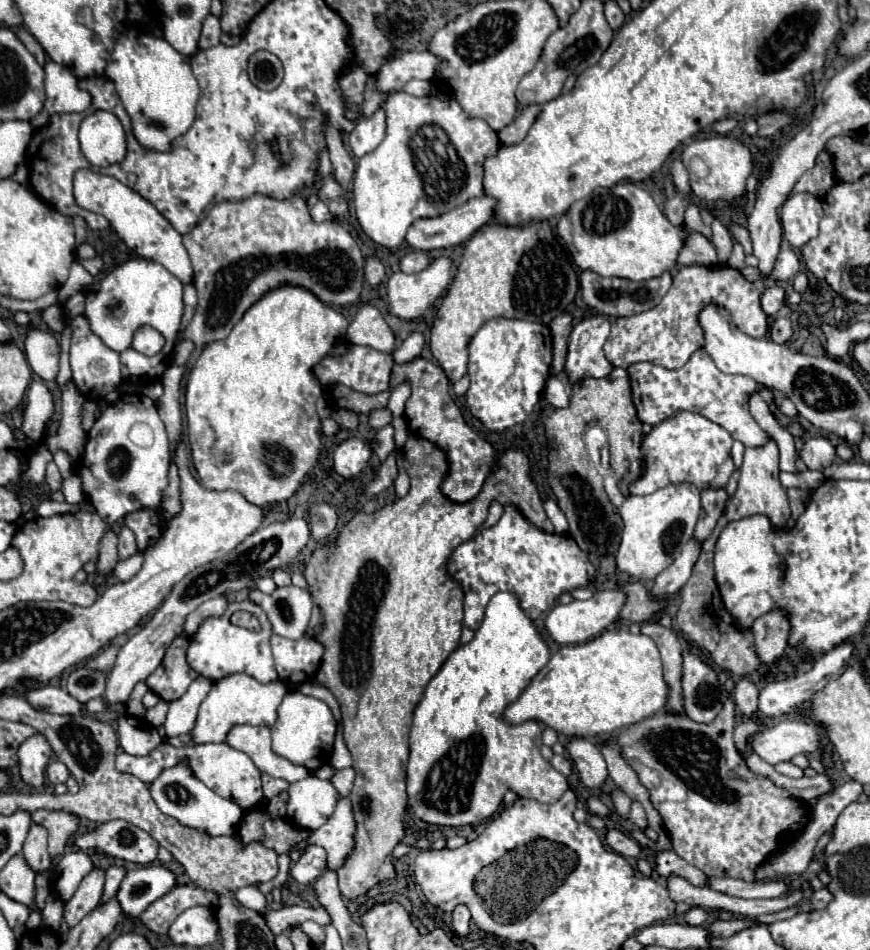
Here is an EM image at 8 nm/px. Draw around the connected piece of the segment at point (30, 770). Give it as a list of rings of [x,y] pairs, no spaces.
[[[35,734],[19,746],[19,776],[31,788],[41,788],[45,784],[45,768],[51,760],[51,746],[41,736]]]

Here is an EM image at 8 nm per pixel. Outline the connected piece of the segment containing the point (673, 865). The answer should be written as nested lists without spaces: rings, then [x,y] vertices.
[[[665,850],[665,852],[657,852],[657,868],[655,868],[661,876],[671,876],[671,874],[677,874],[685,880],[689,880],[693,886],[701,886],[701,888],[707,888],[709,882],[707,882],[707,874],[703,874],[701,870],[697,870],[695,866],[683,862],[673,850]]]

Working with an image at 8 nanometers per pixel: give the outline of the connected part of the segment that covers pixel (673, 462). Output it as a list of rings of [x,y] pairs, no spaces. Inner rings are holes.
[[[677,412],[675,416],[653,426],[643,438],[641,450],[645,458],[645,470],[639,482],[631,484],[631,494],[651,494],[663,486],[677,482],[691,482],[699,490],[707,486],[727,486],[735,466],[731,460],[733,438],[719,424],[703,418],[697,412]]]

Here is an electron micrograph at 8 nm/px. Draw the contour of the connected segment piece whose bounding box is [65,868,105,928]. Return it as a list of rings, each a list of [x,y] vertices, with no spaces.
[[[93,868],[79,884],[79,890],[71,898],[71,902],[65,904],[65,922],[69,924],[69,928],[73,928],[87,912],[91,912],[99,904],[103,896],[103,886],[105,886],[105,870]]]

